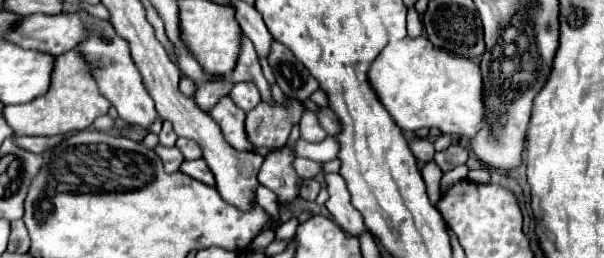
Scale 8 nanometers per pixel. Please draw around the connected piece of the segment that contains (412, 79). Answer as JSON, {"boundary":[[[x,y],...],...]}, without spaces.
{"boundary":[[[405,37],[403,41],[389,43],[373,61],[369,81],[403,131],[437,127],[445,135],[473,139],[483,125],[485,103],[481,67],[473,59],[453,57],[433,47],[423,37]]]}

